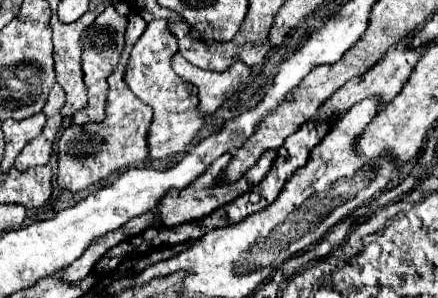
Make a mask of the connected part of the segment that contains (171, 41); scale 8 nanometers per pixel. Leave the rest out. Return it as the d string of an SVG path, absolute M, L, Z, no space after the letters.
M166 19L152 21L152 23L148 23L146 31L136 41L136 45L130 53L130 59L128 59L128 67L124 71L124 81L126 81L128 89L142 103L150 105L154 111L150 133L146 137L148 155L152 159L170 157L170 155L186 151L186 147L196 137L196 133L200 131L200 127L204 123L204 117L198 113L196 87L192 83L180 79L170 67L170 59L176 51L178 51L178 43L168 29L168 21Z

